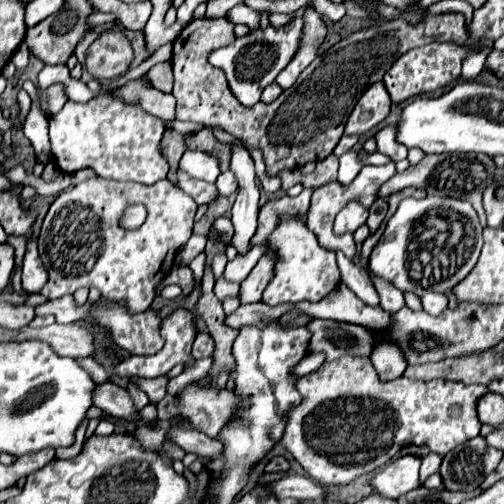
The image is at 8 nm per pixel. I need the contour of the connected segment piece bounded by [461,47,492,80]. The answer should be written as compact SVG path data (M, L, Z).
M483 47L478 53L472 54L474 57L467 57L463 60L461 78L463 80L475 79L484 69L486 58L491 52L491 48Z

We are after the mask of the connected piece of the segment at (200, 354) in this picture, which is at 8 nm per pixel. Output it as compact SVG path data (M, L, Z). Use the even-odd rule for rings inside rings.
M206 333L197 334L192 346L192 356L195 360L212 356L214 351L214 340Z

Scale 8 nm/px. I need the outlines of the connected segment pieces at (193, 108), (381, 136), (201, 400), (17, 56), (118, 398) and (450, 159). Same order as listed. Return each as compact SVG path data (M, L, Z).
M459 12L425 16L417 24L409 24L403 18L379 20L369 28L353 32L347 40L337 42L325 54L317 56L301 72L297 82L283 90L271 104L257 102L249 108L233 96L225 72L209 64L209 54L213 50L227 46L237 38L233 32L235 24L226 18L195 18L175 38L171 58L175 74L173 96L177 98L175 118L205 126L221 126L247 146L261 150L269 176L327 158L343 136L345 122L361 94L377 80L383 80L385 72L399 56L431 42L457 40L457 44L463 44L467 40L465 16Z
M387 124L375 136L375 140L377 140L377 152L391 156L393 162L399 162L399 160L403 160L407 156L407 148L397 142L397 134L399 134L397 124Z
M187 384L185 390L179 394L179 402L167 402L161 400L157 404L159 410L159 418L161 420L171 420L171 416L191 416L191 420L195 420L195 430L205 432L211 438L217 438L221 434L221 430L233 422L243 410L247 410L251 404L249 396L239 396L235 392L229 390L217 390L217 386L209 386L209 388L197 388L195 384Z
M23 42L23 44L15 50L15 54L13 54L11 62L17 66L17 70L19 70L19 72L23 72L23 70L27 70L27 66L29 66L29 56L31 56L31 52L29 52L27 44Z
M101 382L93 388L93 404L117 418L133 420L137 416L137 410L133 408L133 400L127 394L125 388L113 382Z
M443 152L443 154L425 154L423 160L415 166L409 166L405 172L395 174L387 184L383 184L379 196L387 198L395 192L401 192L403 188L423 188L427 196L447 196L447 198L457 198L457 200L467 200L473 204L473 208L479 212L481 222L485 220L483 208L481 208L481 198L487 186L493 184L495 178L495 162L487 154L461 154L461 152Z

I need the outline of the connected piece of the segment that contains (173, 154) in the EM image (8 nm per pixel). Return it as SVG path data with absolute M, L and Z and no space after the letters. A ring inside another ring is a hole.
M167 128L163 138L161 138L161 154L167 158L169 162L169 180L173 182L173 178L177 176L177 164L185 152L185 142L183 142L183 134L179 134L173 128Z

